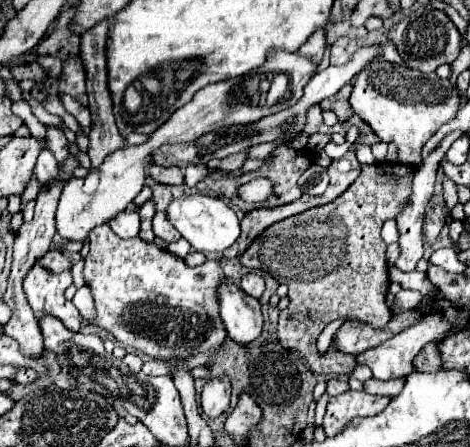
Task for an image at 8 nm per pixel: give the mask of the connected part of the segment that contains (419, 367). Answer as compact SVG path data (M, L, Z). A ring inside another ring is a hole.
M429 343L423 351L419 351L419 355L413 361L415 371L439 371L441 367L441 355L437 349L437 343Z

